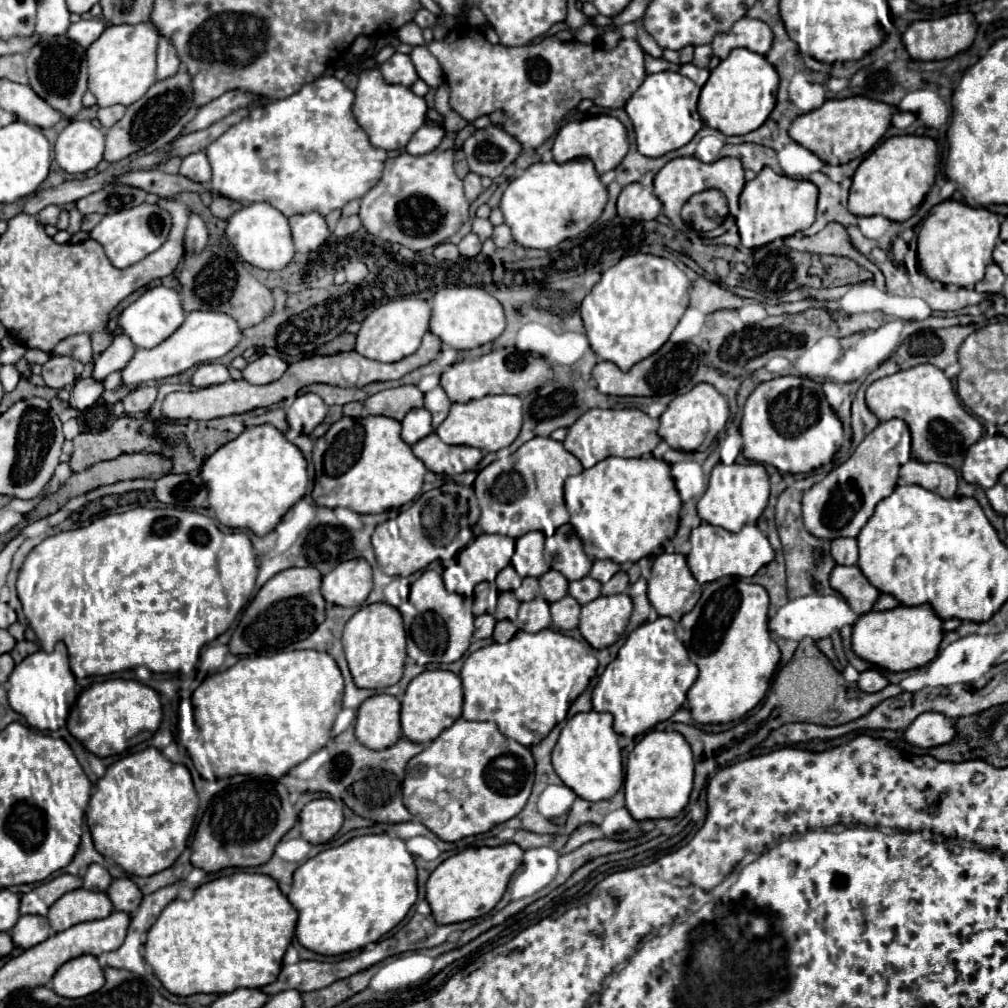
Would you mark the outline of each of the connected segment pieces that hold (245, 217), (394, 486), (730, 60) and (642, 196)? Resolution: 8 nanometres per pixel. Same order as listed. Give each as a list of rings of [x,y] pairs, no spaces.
[[[260,201],[260,203],[250,203],[236,211],[226,225],[226,239],[234,247],[234,251],[240,255],[242,261],[258,267],[258,269],[282,269],[290,263],[294,257],[294,243],[288,227],[288,219],[274,209],[270,203]]]
[[[342,417],[336,421],[322,437],[326,445],[326,463],[352,463],[346,473],[338,477],[320,477],[320,493],[314,501],[320,507],[348,507],[356,513],[384,513],[388,509],[398,509],[404,503],[416,499],[422,489],[426,467],[414,457],[410,445],[400,439],[400,423],[386,417]]]
[[[734,49],[714,71],[710,71],[710,79],[702,87],[698,99],[698,113],[708,127],[724,135],[746,135],[768,119],[776,105],[776,91],[778,73],[766,57],[748,49]]]
[[[640,183],[626,185],[618,197],[618,215],[620,217],[650,221],[650,219],[656,219],[660,211],[662,211],[660,199],[648,187]]]

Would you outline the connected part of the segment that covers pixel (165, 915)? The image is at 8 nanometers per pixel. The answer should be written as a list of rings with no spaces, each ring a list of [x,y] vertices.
[[[232,873],[200,885],[188,901],[174,899],[172,903],[168,903],[148,931],[144,959],[154,969],[162,985],[174,995],[222,995],[238,987],[260,989],[278,979],[282,969],[282,957],[294,937],[296,921],[298,911],[294,911],[292,903],[280,891],[278,883],[272,877],[258,873]]]

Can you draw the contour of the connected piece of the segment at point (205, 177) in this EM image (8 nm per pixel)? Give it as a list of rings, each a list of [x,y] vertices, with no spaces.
[[[196,151],[196,153],[186,155],[182,159],[182,165],[180,165],[180,175],[188,177],[194,183],[208,183],[212,177],[212,169],[210,169],[210,163],[206,159],[206,153]]]

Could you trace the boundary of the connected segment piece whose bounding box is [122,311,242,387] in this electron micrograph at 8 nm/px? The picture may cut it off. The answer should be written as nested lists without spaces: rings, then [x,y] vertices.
[[[192,311],[186,315],[182,327],[178,327],[178,331],[170,335],[170,339],[164,339],[154,349],[136,349],[130,363],[126,363],[126,367],[122,369],[122,385],[140,387],[148,381],[178,375],[194,365],[220,359],[232,347],[238,345],[240,337],[242,337],[242,331],[230,315],[214,313],[214,311]]]

